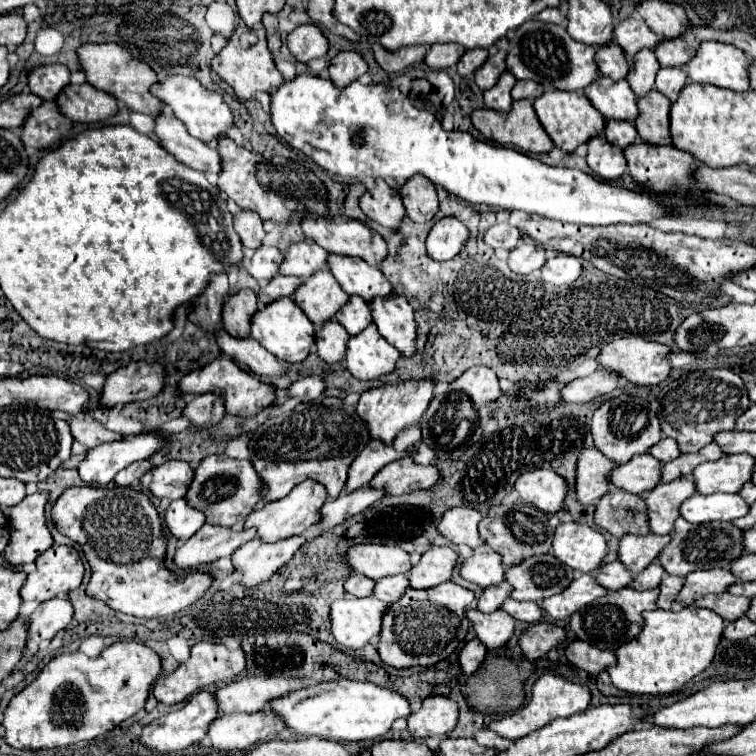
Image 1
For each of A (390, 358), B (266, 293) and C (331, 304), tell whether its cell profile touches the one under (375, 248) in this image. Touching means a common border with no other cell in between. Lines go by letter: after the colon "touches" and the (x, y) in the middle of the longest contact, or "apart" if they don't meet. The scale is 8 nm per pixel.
A: apart
B: apart
C: apart

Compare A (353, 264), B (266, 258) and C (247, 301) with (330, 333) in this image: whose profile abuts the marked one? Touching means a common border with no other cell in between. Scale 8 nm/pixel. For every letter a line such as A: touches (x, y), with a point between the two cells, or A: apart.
A: apart
B: apart
C: apart

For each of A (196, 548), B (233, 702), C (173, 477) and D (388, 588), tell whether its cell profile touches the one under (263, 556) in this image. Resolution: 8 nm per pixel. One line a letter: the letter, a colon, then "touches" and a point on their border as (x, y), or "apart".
A: touches (243, 544)
B: apart
C: apart
D: apart

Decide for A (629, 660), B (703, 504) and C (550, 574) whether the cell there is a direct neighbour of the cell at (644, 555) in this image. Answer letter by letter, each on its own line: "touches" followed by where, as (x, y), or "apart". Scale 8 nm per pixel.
A: apart
B: apart
C: apart

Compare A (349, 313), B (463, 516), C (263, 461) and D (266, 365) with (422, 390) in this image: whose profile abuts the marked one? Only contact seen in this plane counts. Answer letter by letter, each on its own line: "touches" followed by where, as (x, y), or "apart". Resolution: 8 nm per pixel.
A: apart
B: apart
C: touches (364, 421)
D: apart

